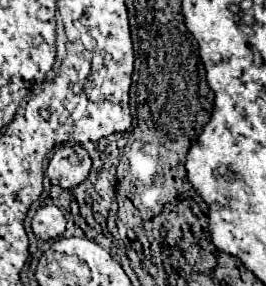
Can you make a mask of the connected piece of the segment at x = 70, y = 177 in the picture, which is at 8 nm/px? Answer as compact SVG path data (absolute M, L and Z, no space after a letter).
M63 145L49 161L47 175L53 185L73 189L87 179L91 171L91 157L81 145Z

